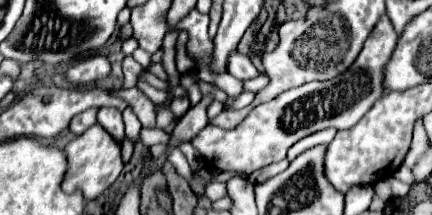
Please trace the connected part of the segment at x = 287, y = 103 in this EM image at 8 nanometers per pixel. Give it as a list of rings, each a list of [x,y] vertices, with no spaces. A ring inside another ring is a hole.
[[[380,16],[360,56],[344,74],[328,82],[308,82],[304,86],[282,92],[274,100],[256,106],[234,130],[206,126],[192,140],[192,146],[200,152],[208,166],[214,166],[220,172],[238,172],[240,178],[248,178],[254,170],[284,160],[290,146],[312,132],[324,128],[352,128],[368,112],[368,108],[372,108],[372,104],[384,96],[384,90],[380,90],[380,68],[384,68],[388,62],[396,40],[398,34],[392,22],[388,16]]]

